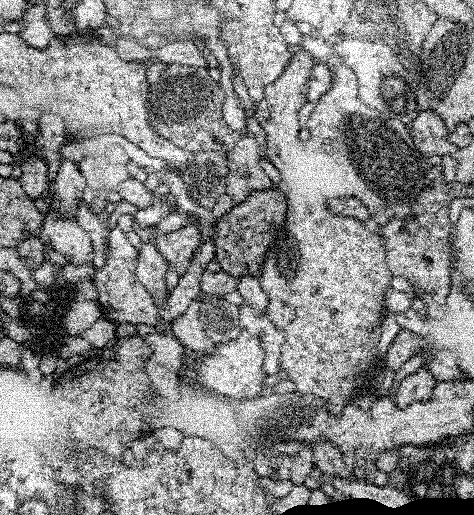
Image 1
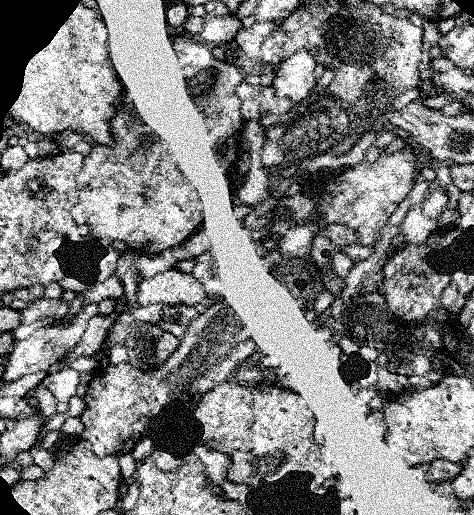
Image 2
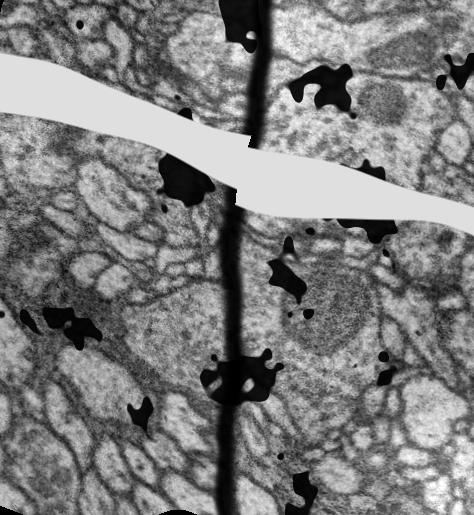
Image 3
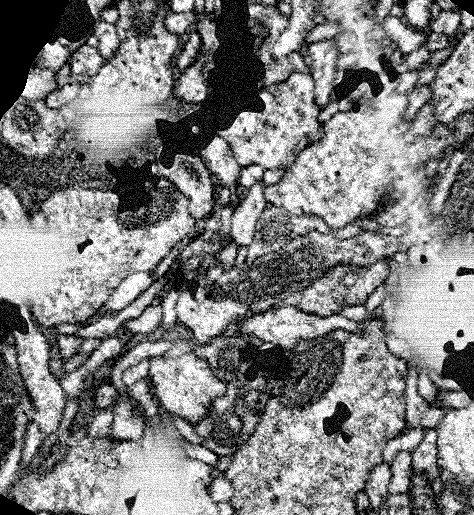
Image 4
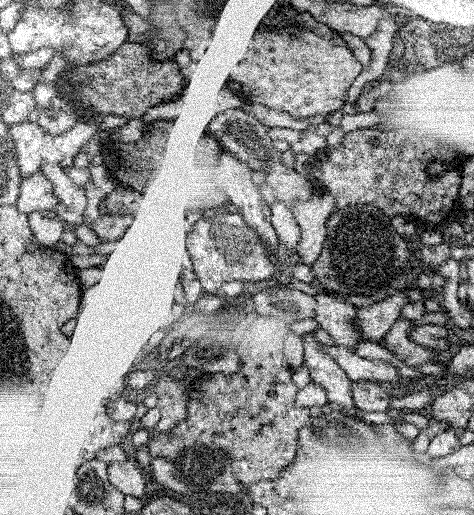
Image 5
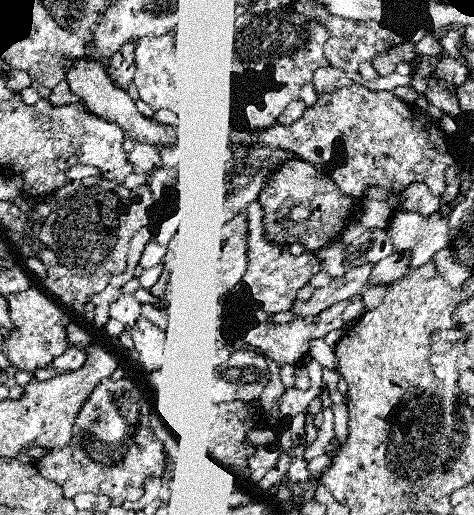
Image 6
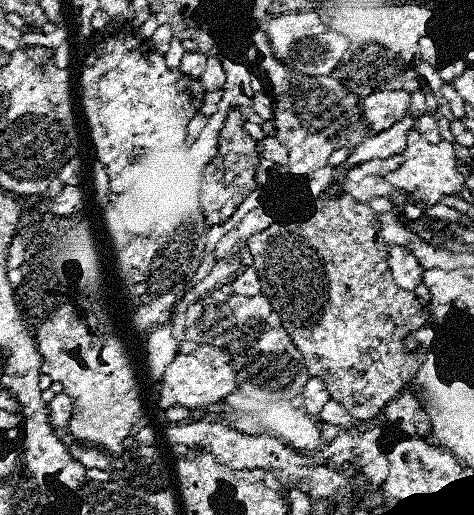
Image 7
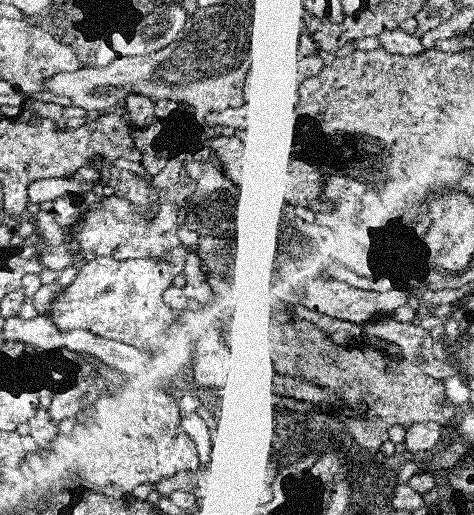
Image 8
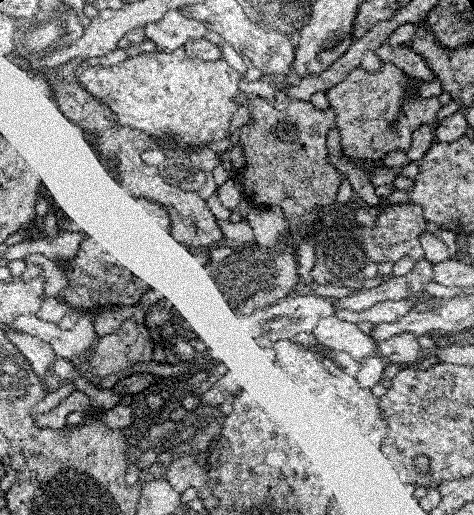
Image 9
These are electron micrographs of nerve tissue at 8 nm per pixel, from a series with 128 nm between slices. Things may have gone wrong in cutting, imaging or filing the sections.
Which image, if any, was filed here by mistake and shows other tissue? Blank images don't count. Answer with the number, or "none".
3

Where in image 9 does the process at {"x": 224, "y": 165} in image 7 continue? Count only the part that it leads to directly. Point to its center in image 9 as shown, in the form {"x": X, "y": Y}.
{"x": 100, "y": 275}

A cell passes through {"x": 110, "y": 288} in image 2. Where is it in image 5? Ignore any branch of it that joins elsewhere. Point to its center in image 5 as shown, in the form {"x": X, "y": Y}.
{"x": 368, "y": 396}

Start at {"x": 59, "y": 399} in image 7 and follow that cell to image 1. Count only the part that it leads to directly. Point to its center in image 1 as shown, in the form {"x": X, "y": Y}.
{"x": 8, "y": 353}

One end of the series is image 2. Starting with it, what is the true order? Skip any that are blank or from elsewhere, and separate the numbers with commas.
2, 9, 5, 6, 1, 8, 4, 7

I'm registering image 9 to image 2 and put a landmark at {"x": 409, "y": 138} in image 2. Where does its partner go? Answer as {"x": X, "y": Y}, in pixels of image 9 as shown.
{"x": 63, "y": 401}

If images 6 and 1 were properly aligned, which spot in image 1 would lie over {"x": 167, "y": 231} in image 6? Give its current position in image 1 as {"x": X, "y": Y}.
{"x": 198, "y": 177}

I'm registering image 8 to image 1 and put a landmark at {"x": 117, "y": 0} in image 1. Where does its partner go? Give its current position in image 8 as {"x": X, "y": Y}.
{"x": 24, "y": 278}

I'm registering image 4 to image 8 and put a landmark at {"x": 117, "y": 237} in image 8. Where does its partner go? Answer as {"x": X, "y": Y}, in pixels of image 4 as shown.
{"x": 335, "y": 156}

